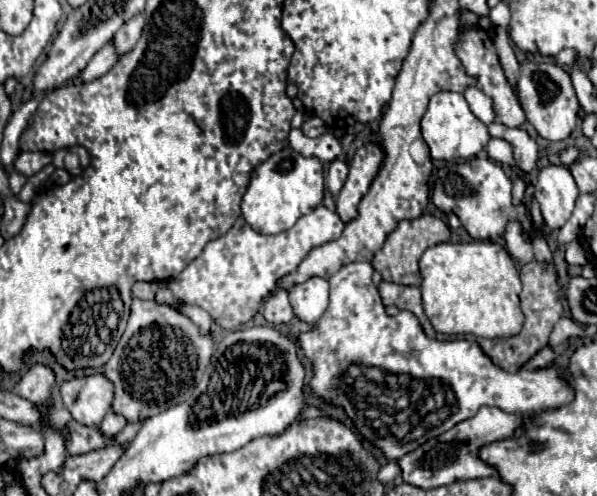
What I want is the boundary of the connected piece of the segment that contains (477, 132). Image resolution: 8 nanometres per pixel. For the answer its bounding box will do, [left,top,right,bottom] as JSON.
[420,91,490,161]

